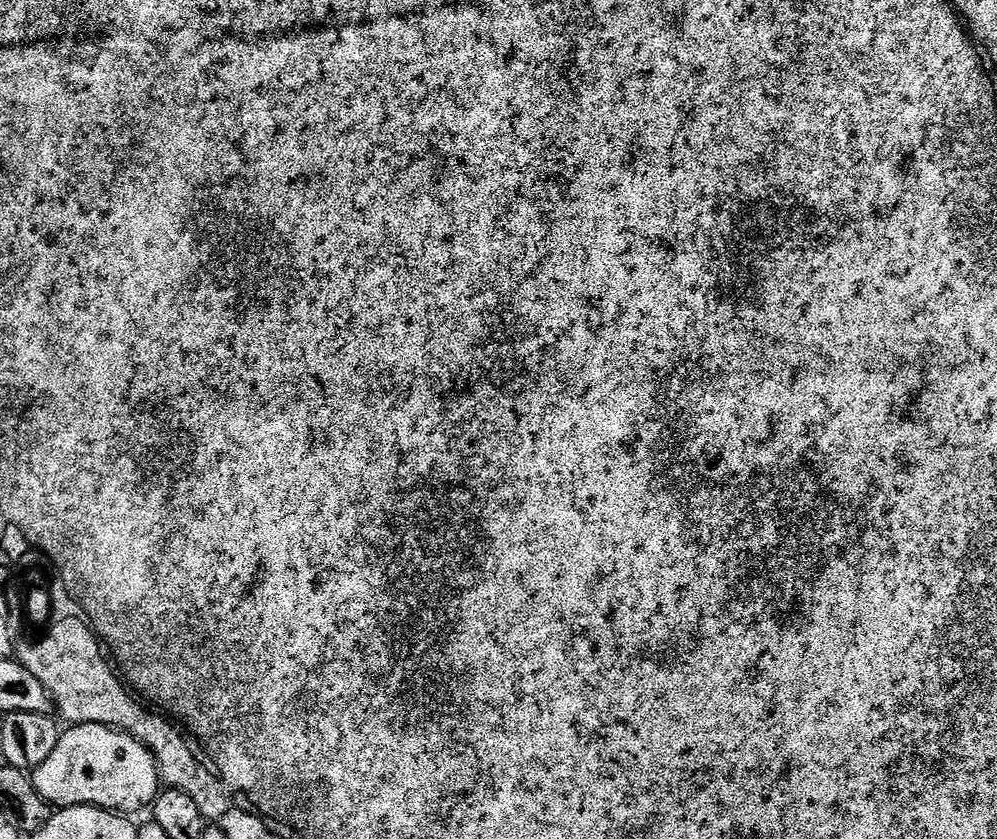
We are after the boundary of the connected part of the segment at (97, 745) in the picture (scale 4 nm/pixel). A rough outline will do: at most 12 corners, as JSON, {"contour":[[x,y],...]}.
{"contour":[[105,724],[61,731],[31,773],[57,809],[147,809],[155,756]]}

